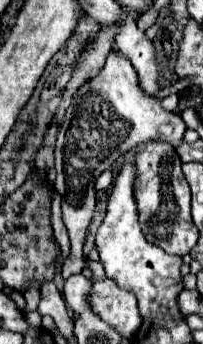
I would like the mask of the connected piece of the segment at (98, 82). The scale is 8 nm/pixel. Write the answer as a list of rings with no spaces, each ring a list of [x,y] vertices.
[[[111,52],[109,62],[101,70],[101,74],[89,80],[85,84],[85,90],[81,90],[81,94],[77,94],[77,98],[73,100],[73,106],[69,106],[63,126],[57,134],[55,190],[61,196],[63,222],[71,240],[69,256],[61,266],[61,274],[65,280],[73,274],[81,274],[85,268],[83,244],[95,212],[95,180],[99,178],[99,174],[109,168],[121,154],[133,150],[135,146],[145,146],[151,140],[179,146],[183,142],[185,128],[187,126],[181,116],[167,112],[157,100],[153,100],[153,96],[145,94],[139,88],[139,78],[131,62],[125,56]]]

